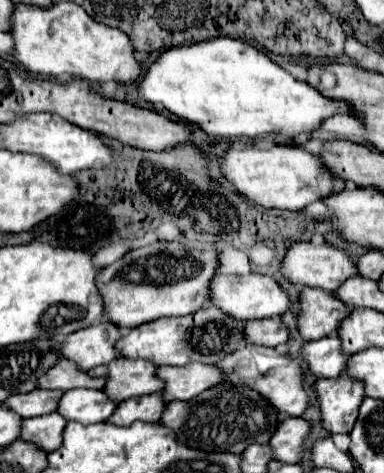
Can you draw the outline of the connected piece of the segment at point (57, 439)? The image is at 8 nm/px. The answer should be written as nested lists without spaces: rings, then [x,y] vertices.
[[[54,411],[48,415],[32,417],[22,421],[22,439],[36,441],[44,451],[56,451],[62,445],[62,433],[66,427],[66,419]]]

